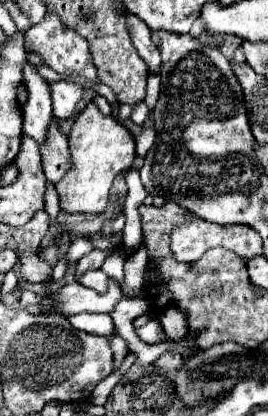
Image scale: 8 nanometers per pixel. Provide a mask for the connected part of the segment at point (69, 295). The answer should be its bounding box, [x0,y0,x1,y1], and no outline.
[41,278,121,314]

